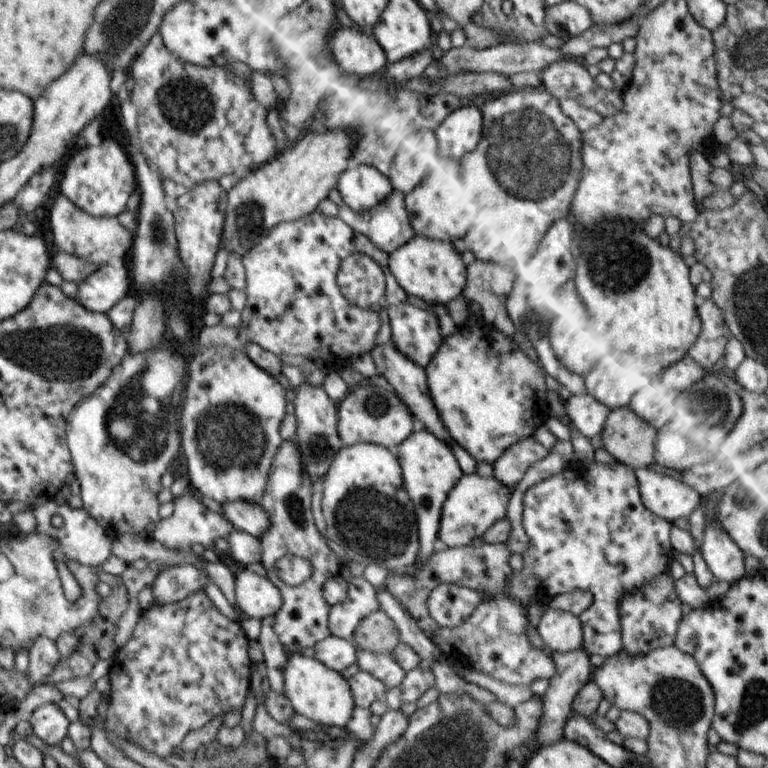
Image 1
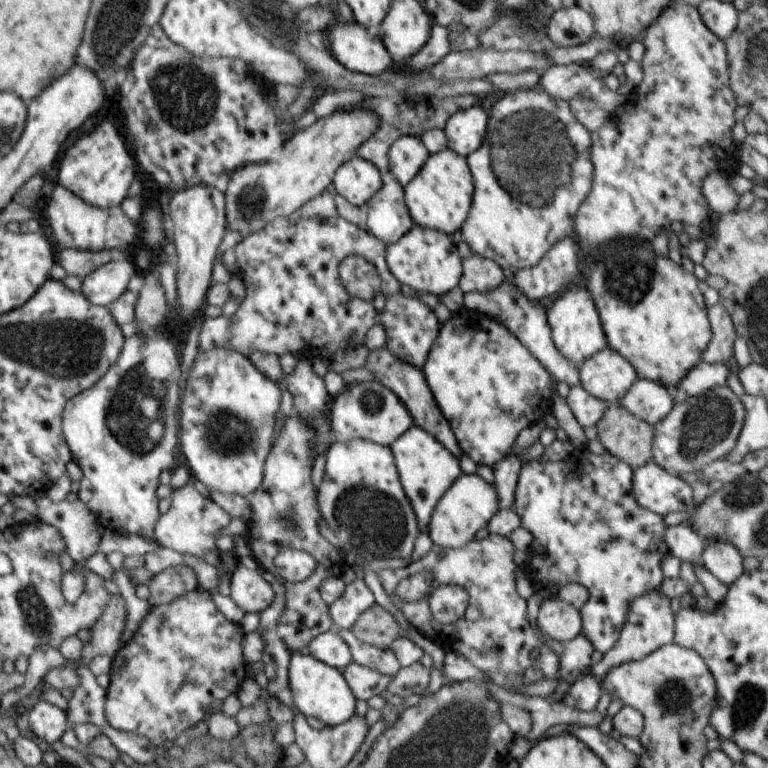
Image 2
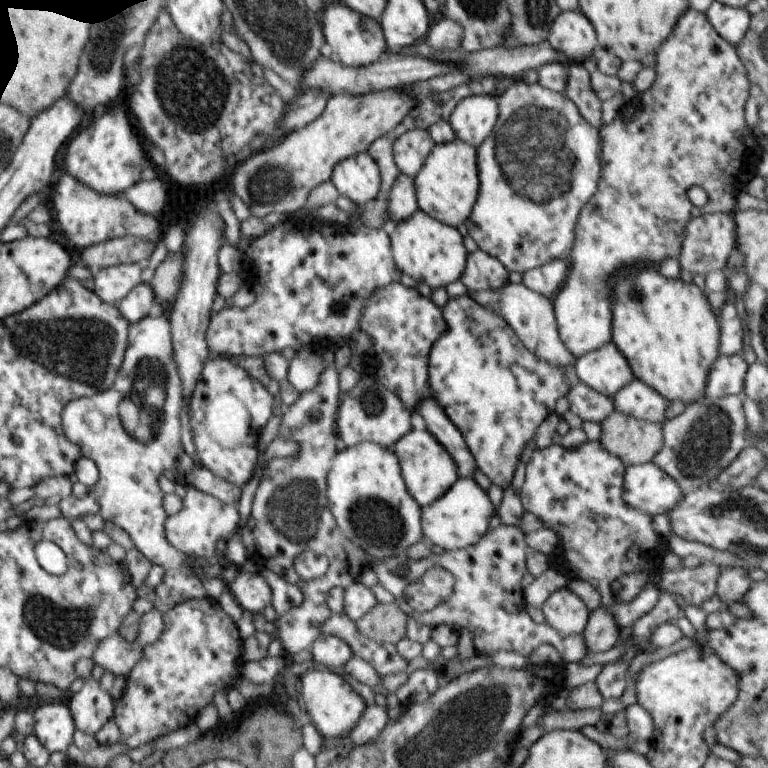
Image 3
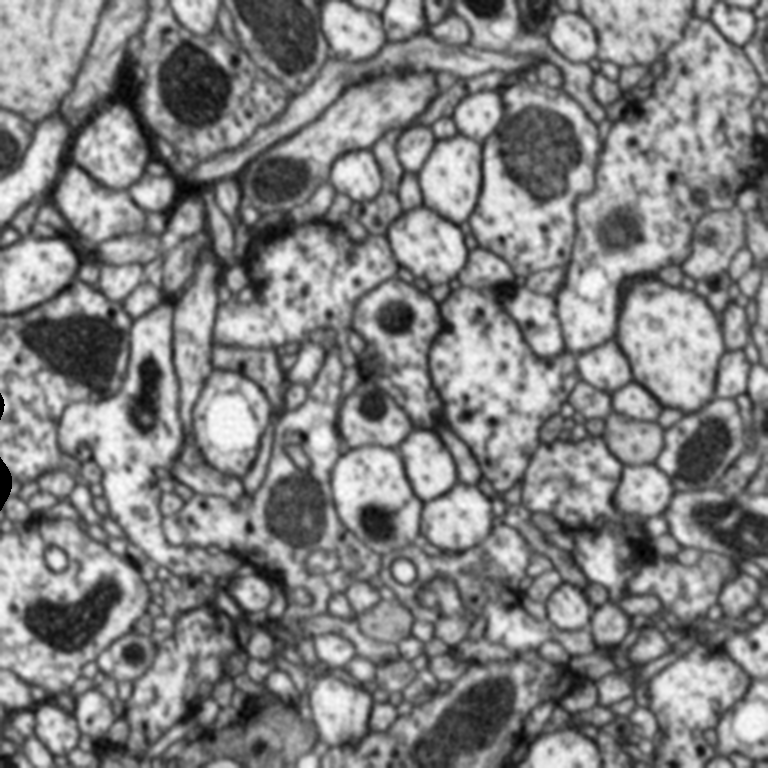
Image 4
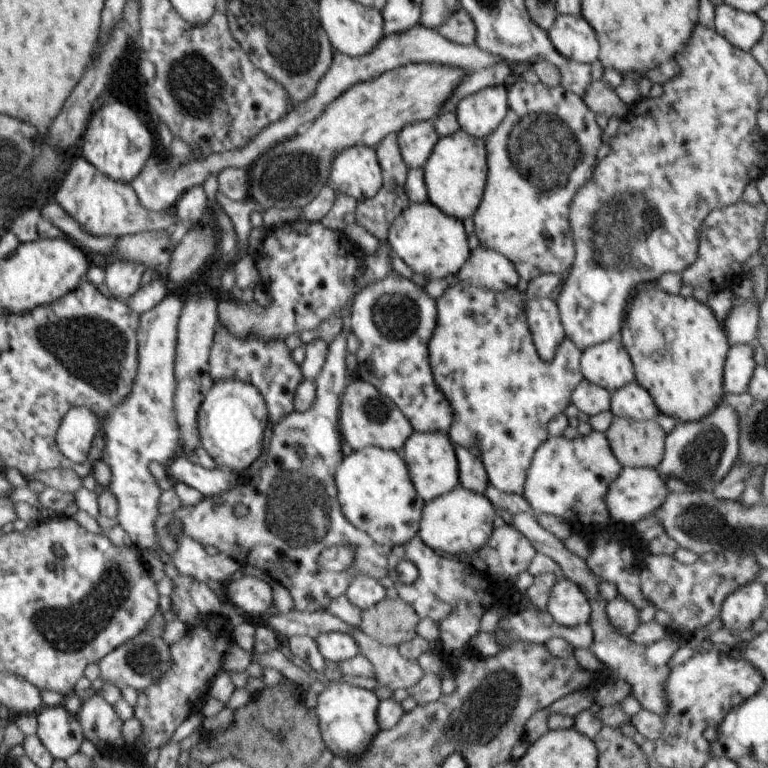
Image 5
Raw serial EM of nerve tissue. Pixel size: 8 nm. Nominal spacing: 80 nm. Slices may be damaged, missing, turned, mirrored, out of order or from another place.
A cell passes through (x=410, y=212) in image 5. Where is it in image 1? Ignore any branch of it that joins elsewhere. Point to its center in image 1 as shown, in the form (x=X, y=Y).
(x=430, y=271)

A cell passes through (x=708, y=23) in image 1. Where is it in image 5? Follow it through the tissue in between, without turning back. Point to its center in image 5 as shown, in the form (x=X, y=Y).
(x=743, y=29)

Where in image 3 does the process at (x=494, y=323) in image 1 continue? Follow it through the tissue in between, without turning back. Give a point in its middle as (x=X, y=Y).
(x=484, y=272)

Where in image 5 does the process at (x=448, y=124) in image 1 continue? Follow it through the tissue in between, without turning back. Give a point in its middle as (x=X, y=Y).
(x=480, y=115)

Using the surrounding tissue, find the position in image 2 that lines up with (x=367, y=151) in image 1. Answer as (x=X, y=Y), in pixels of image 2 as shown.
(x=361, y=147)

